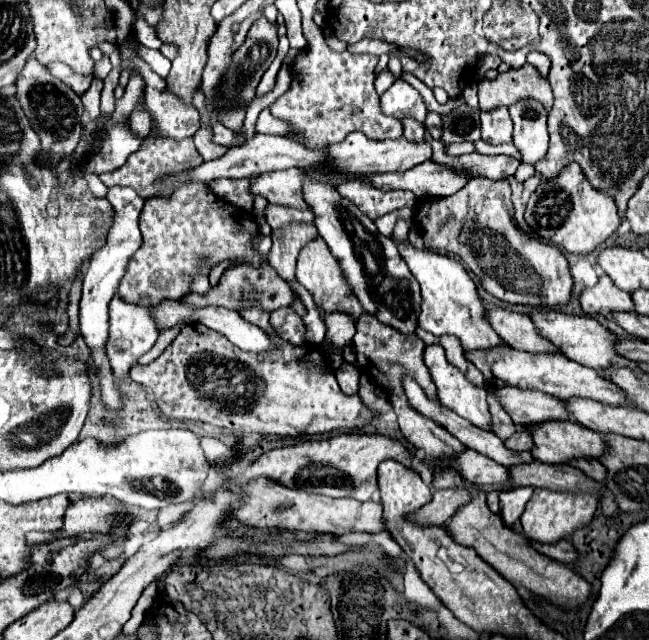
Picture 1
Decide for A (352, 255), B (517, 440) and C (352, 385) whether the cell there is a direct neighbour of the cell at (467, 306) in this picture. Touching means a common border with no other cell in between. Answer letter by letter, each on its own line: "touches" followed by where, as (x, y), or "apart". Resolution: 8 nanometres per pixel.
A: touches (415, 279)
B: apart
C: apart

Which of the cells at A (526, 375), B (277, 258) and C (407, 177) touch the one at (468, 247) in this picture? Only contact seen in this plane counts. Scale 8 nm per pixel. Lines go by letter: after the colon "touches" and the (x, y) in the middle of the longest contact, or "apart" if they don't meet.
A: apart
B: apart
C: touches (446, 195)

